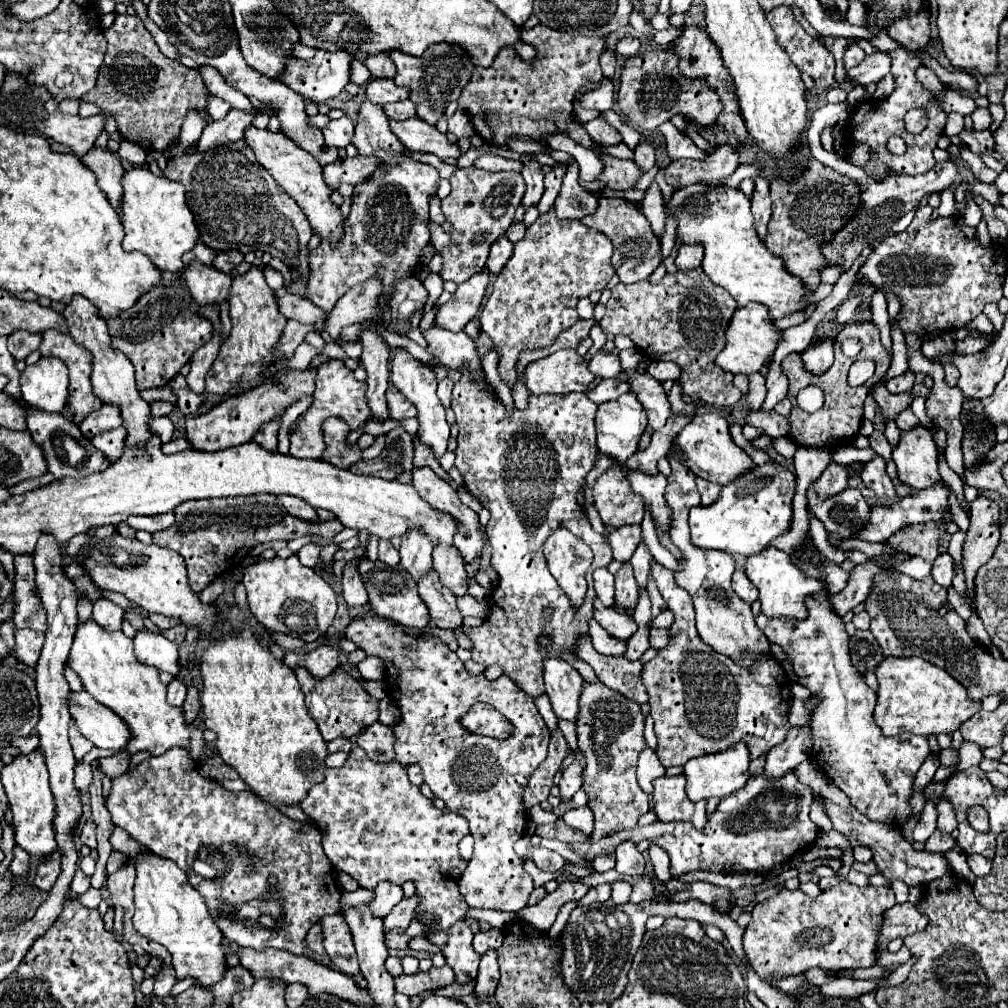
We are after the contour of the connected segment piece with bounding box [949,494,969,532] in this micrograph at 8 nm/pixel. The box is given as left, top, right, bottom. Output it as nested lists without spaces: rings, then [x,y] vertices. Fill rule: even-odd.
[[[949,496],[949,506],[951,506],[951,514],[953,514],[953,522],[959,526],[961,532],[967,532],[969,528],[969,516],[963,512],[963,508],[959,506],[959,502],[955,500],[955,496]]]

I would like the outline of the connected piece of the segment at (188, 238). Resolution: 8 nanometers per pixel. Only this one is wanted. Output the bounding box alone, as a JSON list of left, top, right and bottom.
[123,168,199,272]

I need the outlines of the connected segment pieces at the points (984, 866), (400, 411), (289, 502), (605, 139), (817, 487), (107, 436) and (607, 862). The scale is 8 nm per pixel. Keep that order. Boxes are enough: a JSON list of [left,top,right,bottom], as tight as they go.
[[967,854,991,876],[385,390,415,420],[277,496,317,520],[585,118,621,146],[811,462,849,498],[91,428,123,464],[593,854,615,872]]

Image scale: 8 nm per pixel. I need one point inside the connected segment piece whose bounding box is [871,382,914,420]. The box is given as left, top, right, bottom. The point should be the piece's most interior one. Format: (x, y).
(890, 404)

